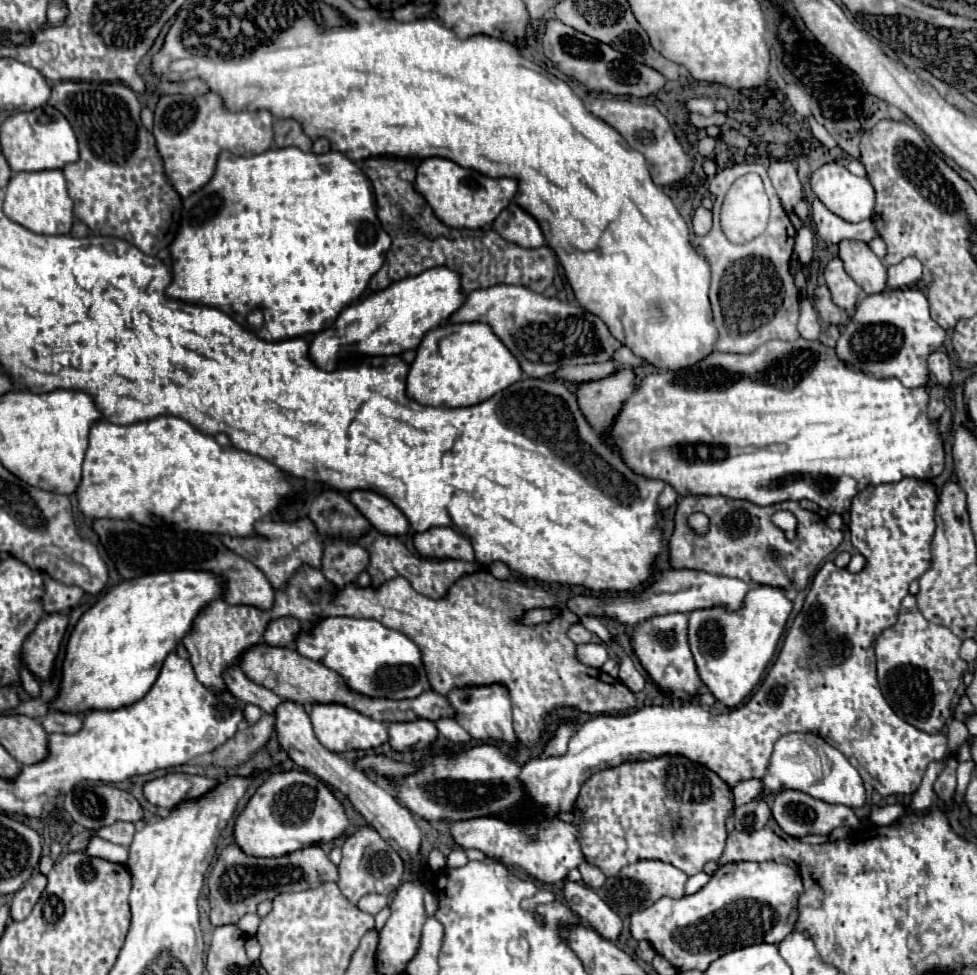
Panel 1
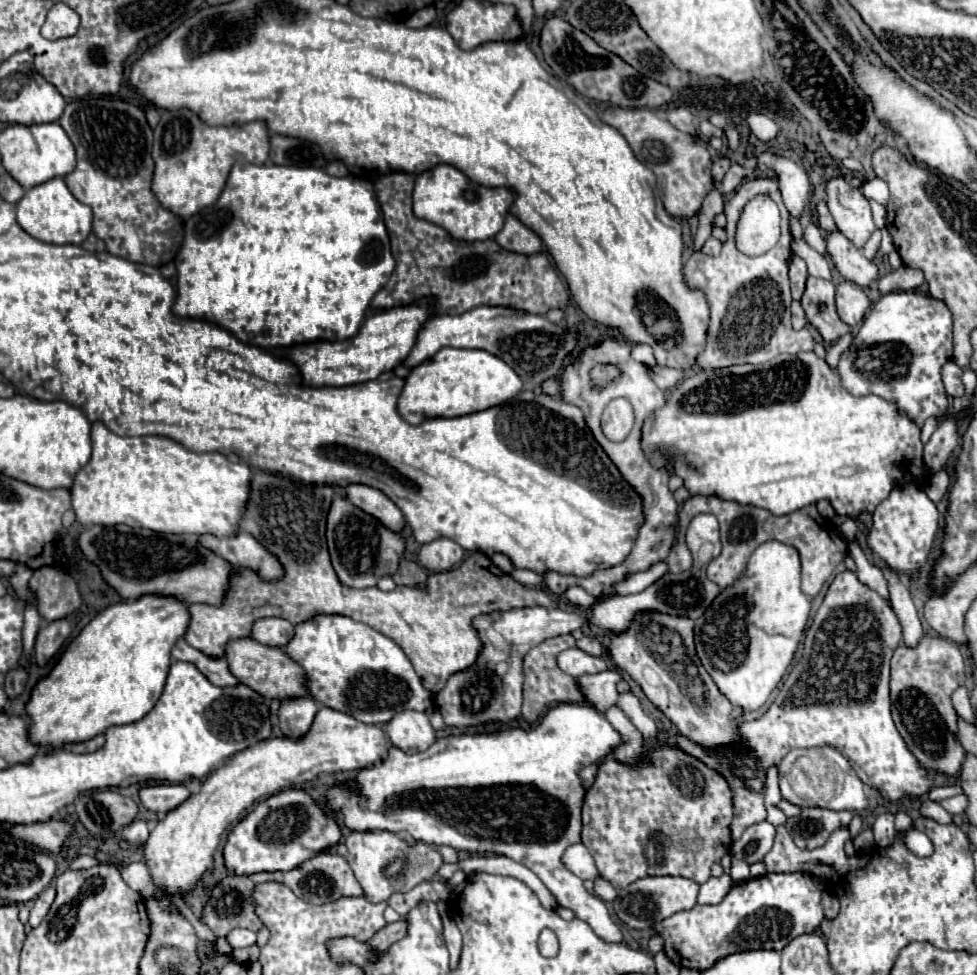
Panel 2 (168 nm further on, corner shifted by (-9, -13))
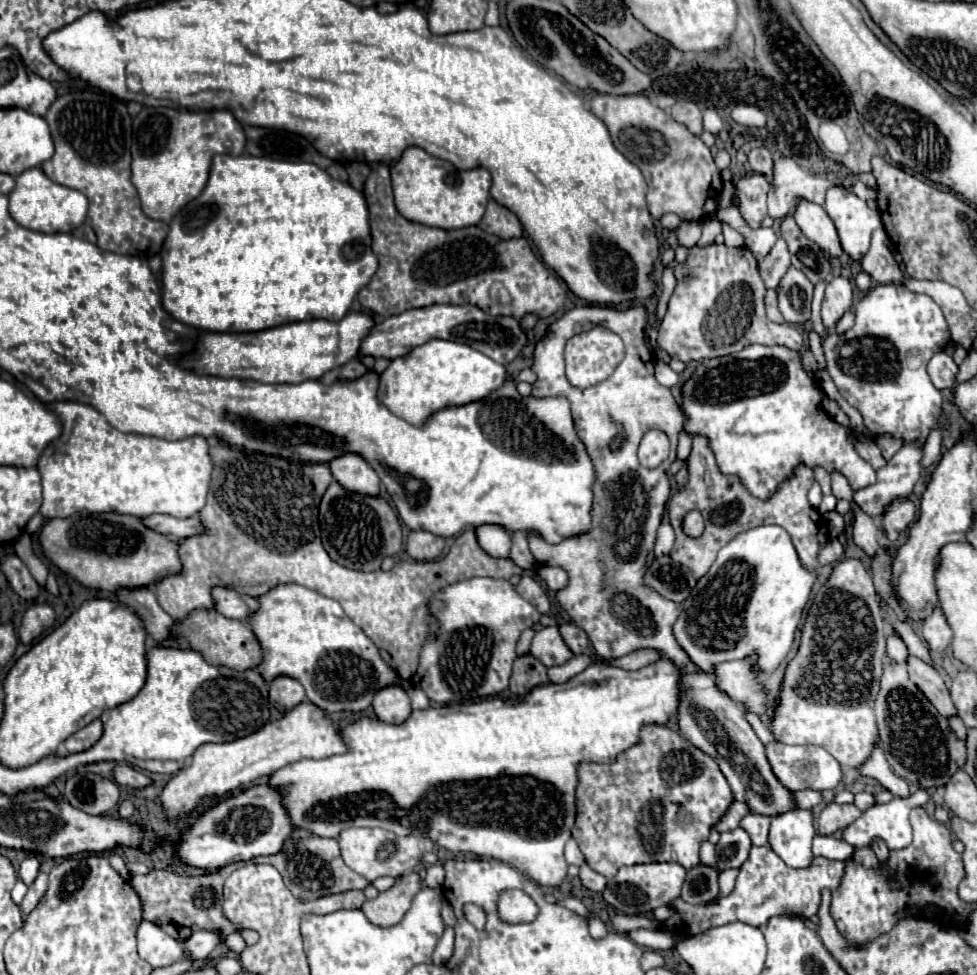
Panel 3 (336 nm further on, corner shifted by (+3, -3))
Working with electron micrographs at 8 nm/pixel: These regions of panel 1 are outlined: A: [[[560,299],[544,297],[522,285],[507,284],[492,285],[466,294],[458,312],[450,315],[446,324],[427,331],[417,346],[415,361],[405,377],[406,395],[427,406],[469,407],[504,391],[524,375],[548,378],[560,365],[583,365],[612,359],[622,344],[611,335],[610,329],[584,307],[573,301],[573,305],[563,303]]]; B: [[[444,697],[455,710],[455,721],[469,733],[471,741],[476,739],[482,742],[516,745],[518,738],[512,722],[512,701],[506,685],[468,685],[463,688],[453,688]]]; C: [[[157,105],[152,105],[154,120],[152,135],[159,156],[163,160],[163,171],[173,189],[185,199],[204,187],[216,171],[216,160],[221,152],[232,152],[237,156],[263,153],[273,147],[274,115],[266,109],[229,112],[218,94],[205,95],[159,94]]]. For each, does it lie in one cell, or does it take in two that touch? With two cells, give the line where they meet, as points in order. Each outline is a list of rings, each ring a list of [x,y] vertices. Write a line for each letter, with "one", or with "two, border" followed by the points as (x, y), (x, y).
A: two, border (446, 324), (460, 321), (484, 321), (511, 353), (523, 375)
B: one
C: one

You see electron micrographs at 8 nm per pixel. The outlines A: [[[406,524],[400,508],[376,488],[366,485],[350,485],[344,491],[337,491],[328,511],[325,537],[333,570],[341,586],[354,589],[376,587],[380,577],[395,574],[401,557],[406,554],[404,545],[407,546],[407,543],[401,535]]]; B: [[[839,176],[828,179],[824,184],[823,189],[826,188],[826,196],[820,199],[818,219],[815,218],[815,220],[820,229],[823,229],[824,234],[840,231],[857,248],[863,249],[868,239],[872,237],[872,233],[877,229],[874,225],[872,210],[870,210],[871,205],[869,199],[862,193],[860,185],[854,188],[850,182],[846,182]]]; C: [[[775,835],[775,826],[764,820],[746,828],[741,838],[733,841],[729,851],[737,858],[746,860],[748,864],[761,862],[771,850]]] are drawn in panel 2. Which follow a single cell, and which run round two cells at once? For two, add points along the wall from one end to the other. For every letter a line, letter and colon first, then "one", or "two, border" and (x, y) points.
A: two, border (343, 491), (355, 505), (373, 515), (392, 531), (400, 533)
B: two, border (822, 199), (825, 201), (829, 214), (838, 230)
C: one

